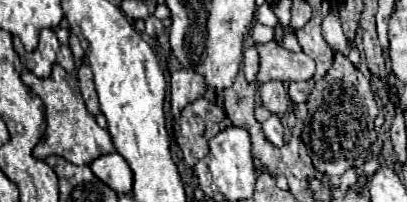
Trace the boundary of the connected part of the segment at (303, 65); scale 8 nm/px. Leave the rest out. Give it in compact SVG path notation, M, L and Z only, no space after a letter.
M276 41L260 43L256 45L260 55L260 71L258 71L258 83L266 83L272 79L278 81L306 81L314 75L314 59L310 59L306 53L292 53L286 51Z

